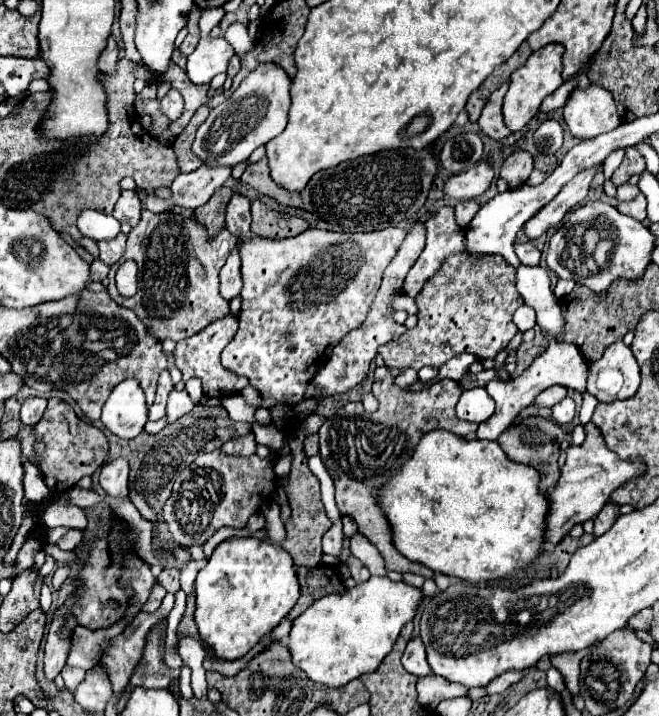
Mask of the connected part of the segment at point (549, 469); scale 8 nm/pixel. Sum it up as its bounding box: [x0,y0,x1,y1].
[498,417,564,491]

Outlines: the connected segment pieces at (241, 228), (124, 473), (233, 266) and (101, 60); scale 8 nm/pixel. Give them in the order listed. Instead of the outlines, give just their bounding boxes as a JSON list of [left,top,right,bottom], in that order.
[[226,193,250,239],[100,457,128,499],[220,247,242,299],[98,37,118,73]]

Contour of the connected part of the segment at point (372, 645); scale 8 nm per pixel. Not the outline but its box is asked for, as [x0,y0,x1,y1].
[288,577,422,687]

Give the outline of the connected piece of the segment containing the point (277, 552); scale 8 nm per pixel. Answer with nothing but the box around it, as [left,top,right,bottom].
[196,537,300,659]

